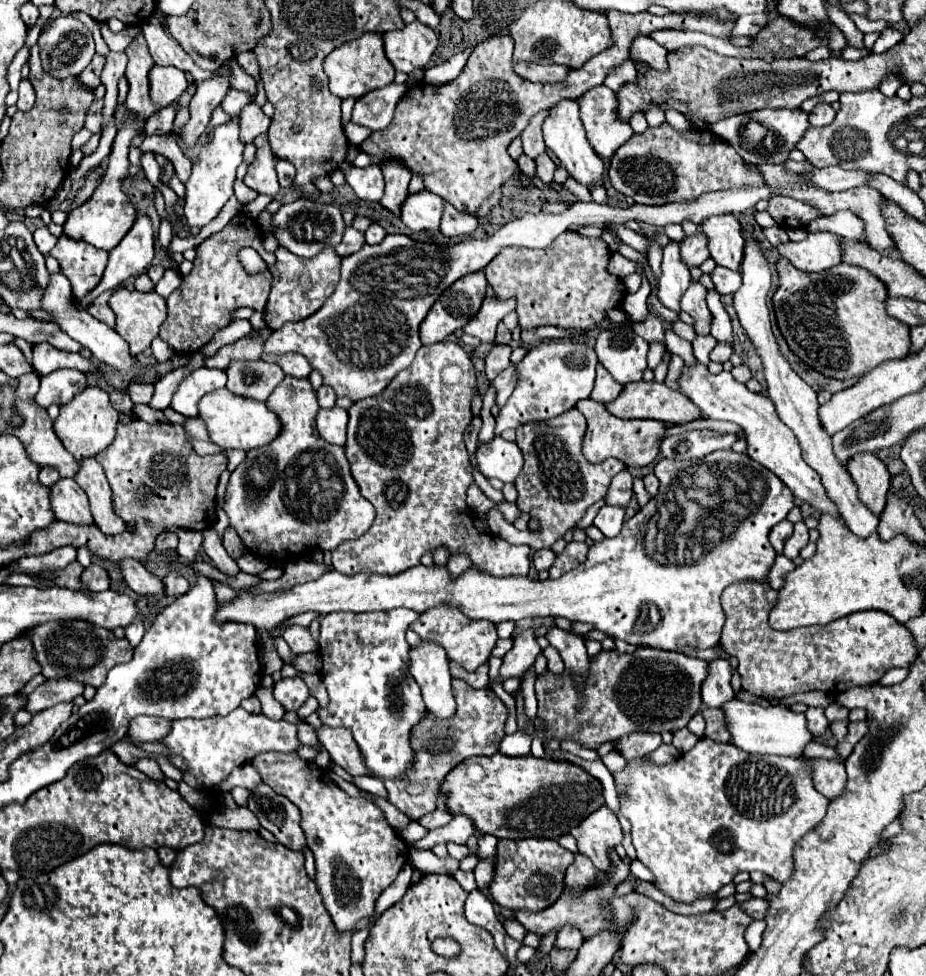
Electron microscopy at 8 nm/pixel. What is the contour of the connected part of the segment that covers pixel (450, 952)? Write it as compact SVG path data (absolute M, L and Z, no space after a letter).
M438 937L438 939L432 943L432 951L434 951L436 955L442 955L442 957L452 959L454 955L458 955L460 947L458 947L458 943L456 943L454 939L450 939L450 937Z

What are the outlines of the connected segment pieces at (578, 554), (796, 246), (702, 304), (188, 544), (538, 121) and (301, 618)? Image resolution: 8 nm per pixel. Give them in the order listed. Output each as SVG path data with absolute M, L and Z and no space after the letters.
M576 541L568 543L566 549L560 555L556 555L554 565L548 569L550 579L558 579L560 575L564 575L564 573L572 571L574 567L582 565L586 561L586 555L588 555L588 545L586 543L576 543Z
M828 231L808 233L808 237L800 243L780 243L776 245L776 251L784 255L796 269L806 273L824 271L842 261L840 237Z
M690 283L686 293L682 295L682 311L686 311L694 319L696 335L710 335L712 313L706 305L706 289L702 283Z
M178 529L176 535L178 535L178 549L176 549L178 555L184 557L188 563L194 561L198 549L202 547L202 533L186 531L186 529Z
M540 111L538 115L534 115L520 135L520 139L524 143L524 155L528 155L532 159L536 159L540 153L546 151L546 145L544 145L544 139L542 139L544 117L546 117L546 111Z
M302 613L302 615L294 615L294 619L286 619L286 623L282 623L282 627L278 627L278 629L290 627L290 625L302 625L302 627L308 627L308 625L312 623L314 617L318 617L318 613Z

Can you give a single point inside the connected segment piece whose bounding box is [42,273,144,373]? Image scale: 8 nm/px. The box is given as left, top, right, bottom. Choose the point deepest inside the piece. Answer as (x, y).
(106, 346)

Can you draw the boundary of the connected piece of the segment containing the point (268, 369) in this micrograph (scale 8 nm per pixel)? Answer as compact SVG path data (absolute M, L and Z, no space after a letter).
M230 361L226 367L228 383L226 389L242 395L252 397L256 401L266 401L272 389L284 379L284 371L278 365L258 361Z

